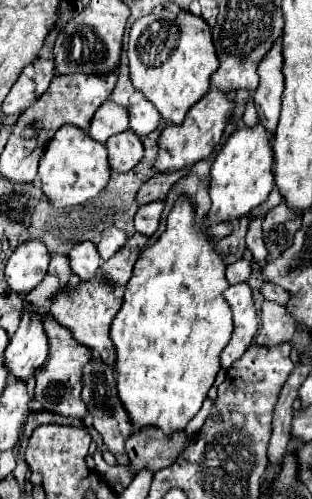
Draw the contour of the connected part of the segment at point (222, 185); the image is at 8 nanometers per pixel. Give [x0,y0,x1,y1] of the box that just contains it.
[208,123,274,223]

